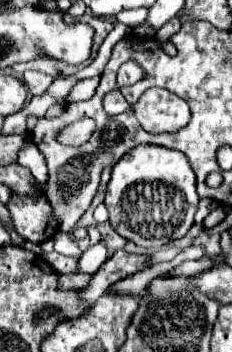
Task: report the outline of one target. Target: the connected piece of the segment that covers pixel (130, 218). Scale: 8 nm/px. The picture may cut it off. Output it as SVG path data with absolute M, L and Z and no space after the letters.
M138 145L114 165L104 203L118 235L140 247L156 249L186 235L194 223L198 199L196 175L184 153L160 145Z

